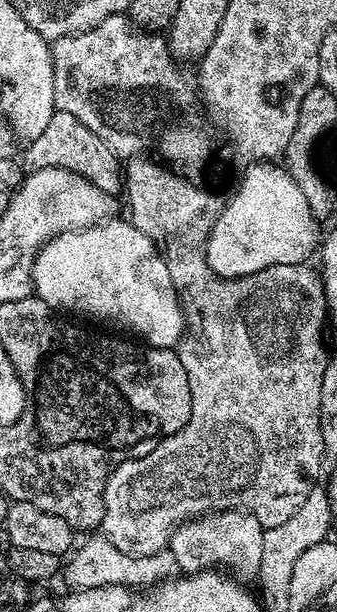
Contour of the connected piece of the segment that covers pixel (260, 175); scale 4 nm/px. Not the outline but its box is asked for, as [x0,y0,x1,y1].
[206,161,321,279]

